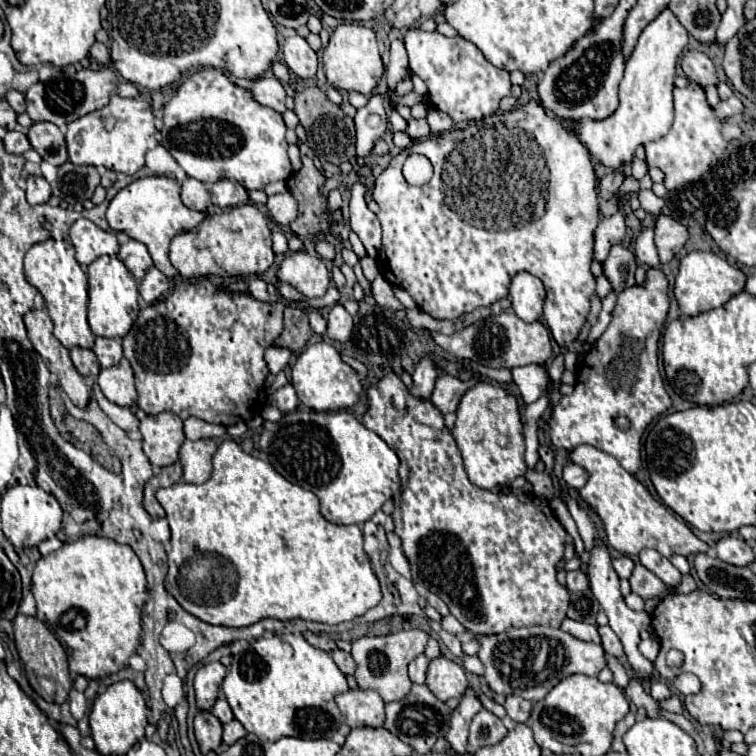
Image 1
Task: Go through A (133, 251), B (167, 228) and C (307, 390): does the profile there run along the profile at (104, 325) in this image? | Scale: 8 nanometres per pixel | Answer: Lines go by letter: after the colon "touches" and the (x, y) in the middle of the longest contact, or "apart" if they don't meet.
A: touches (127, 269)
B: apart
C: apart

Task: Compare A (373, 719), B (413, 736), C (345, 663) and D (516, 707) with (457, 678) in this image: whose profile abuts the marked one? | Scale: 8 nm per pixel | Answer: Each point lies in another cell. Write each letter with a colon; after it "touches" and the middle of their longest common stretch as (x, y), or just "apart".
A: apart
B: touches (433, 693)
C: apart
D: apart

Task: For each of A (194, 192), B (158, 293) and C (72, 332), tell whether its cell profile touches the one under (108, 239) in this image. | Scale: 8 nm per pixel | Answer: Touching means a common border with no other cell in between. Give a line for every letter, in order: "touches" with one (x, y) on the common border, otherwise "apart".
A: apart
B: apart
C: touches (74, 254)

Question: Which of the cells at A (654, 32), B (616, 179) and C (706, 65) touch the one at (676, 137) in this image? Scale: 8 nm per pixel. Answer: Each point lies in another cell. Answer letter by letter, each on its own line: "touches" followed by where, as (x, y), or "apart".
A: touches (672, 121)
B: apart
C: touches (698, 84)

